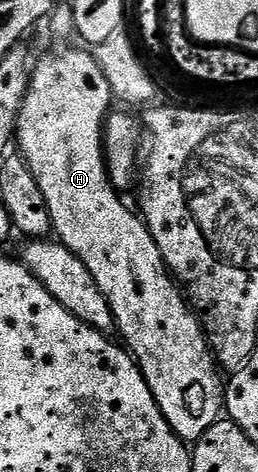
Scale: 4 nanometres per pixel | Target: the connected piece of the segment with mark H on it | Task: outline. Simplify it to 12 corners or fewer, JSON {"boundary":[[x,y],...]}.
{"boundary":[[90,50],[34,64],[18,154],[165,421],[197,441],[225,379],[107,169]]}

